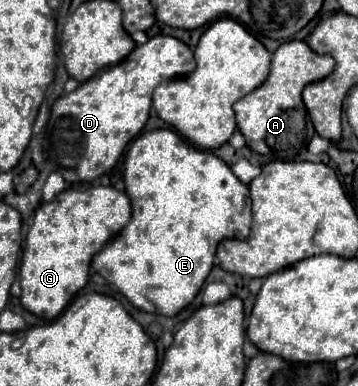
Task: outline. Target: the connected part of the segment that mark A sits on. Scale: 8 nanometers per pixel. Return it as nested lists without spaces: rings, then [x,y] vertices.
[[[302,40],[282,44],[272,54],[272,70],[266,82],[234,104],[236,122],[246,138],[246,144],[258,154],[270,156],[272,160],[284,160],[284,162],[308,160],[310,154],[306,146],[316,136],[316,132],[308,118],[308,110],[302,104],[302,90],[304,86],[332,74],[334,66],[336,66],[334,58],[330,58],[328,54],[326,56],[316,54]]]

